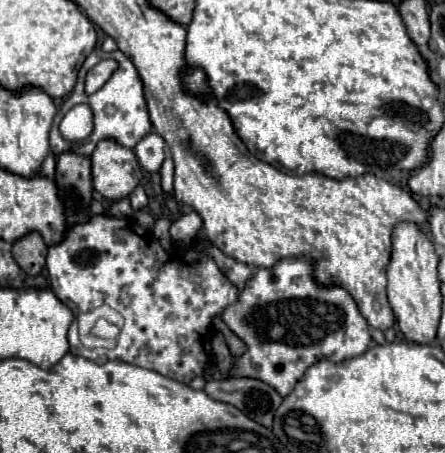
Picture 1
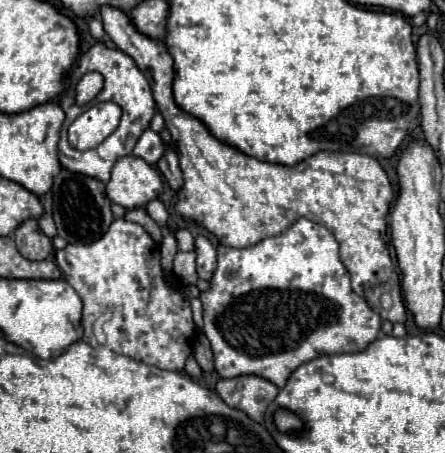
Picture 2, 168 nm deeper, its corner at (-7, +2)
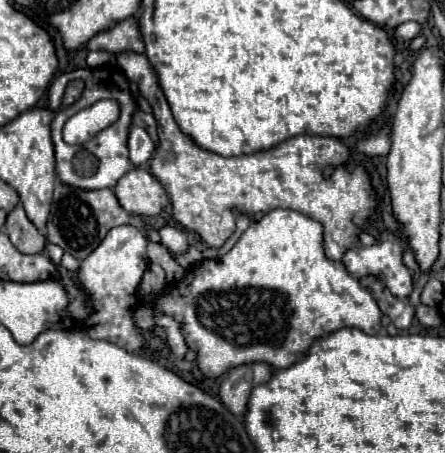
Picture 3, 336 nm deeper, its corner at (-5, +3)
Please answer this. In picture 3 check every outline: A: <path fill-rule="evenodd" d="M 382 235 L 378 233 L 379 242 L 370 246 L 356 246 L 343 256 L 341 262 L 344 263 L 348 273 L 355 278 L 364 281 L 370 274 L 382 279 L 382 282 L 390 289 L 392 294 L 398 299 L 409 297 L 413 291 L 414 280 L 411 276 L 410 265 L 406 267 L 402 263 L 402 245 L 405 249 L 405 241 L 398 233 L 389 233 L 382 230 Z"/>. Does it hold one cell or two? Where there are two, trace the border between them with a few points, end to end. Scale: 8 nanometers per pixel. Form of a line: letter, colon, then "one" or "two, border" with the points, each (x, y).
A: one

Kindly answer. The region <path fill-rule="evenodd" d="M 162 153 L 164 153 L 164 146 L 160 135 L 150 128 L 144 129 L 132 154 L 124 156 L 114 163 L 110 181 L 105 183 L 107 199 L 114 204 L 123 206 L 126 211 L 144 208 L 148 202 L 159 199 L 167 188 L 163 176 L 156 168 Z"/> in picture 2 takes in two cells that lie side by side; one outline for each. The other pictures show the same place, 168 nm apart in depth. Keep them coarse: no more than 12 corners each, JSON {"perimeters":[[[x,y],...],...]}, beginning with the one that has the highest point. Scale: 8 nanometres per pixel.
{"perimeters":[[[148,128],[141,133],[131,156],[156,166],[164,146]],[[128,155],[114,163],[107,199],[128,211],[159,199],[156,166]]]}

